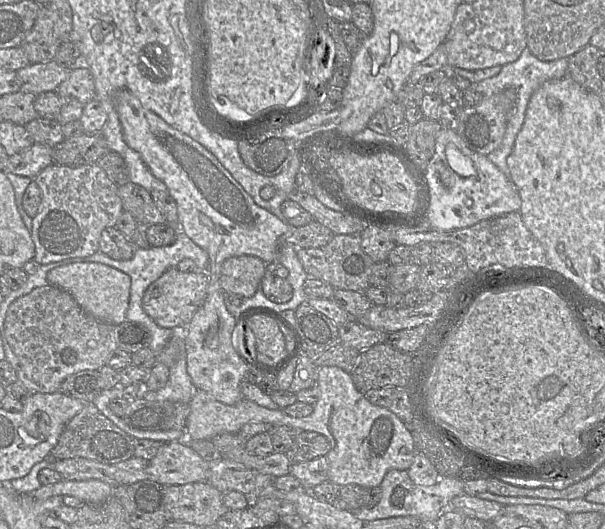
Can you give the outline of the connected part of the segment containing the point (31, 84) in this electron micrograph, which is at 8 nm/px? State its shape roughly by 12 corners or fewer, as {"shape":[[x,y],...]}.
{"shape":[[55,60],[17,71],[20,91],[56,91],[69,71]]}

